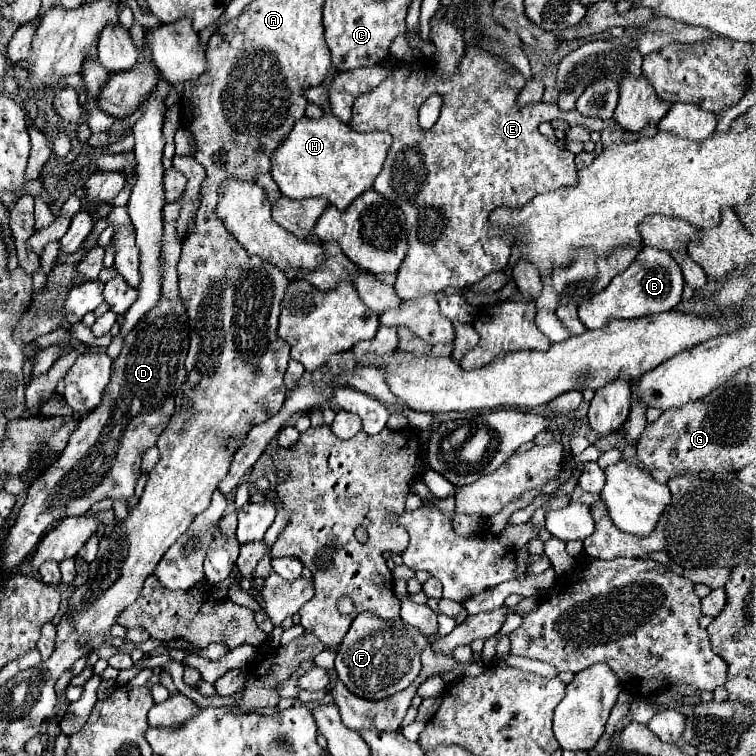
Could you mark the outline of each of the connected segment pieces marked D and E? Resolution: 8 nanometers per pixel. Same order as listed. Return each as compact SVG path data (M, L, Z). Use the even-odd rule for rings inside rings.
M161 296L157 306L125 336L119 360L113 362L111 382L103 392L101 404L79 420L59 460L31 484L17 522L3 542L3 570L15 568L29 552L33 552L41 536L55 522L67 516L85 514L91 502L103 498L129 500L133 496L137 478L141 476L141 456L149 446L155 446L175 410L175 396L185 380L187 348L189 318L185 314L185 300L167 300Z
M469 48L463 54L457 72L449 78L437 76L433 66L435 62L427 56L417 58L413 64L407 60L399 62L377 88L361 94L355 100L353 118L349 122L355 132L385 130L393 136L391 152L385 160L385 170L381 170L381 174L375 178L373 190L395 202L407 218L409 248L403 264L399 266L395 282L395 292L401 300L417 298L429 292L443 292L447 288L463 290L473 286L487 274L501 270L509 262L513 234L507 228L495 230L493 226L489 226L491 210L499 206L515 210L531 202L531 198L537 194L577 184L577 170L573 162L575 154L549 142L545 136L539 134L537 126L555 118L591 120L581 116L577 110L563 112L555 104L519 106L519 92L507 86L513 68L495 60L487 52L477 52L475 48ZM433 94L439 94L443 98L441 116L431 130L423 130L417 122L417 114L421 104Z

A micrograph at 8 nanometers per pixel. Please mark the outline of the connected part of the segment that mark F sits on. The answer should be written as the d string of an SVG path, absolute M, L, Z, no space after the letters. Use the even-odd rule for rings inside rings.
M361 612L337 650L335 670L339 680L357 696L367 700L383 700L397 692L403 692L421 670L421 652L429 644L429 638L417 628L403 624L401 618L387 622L373 612Z

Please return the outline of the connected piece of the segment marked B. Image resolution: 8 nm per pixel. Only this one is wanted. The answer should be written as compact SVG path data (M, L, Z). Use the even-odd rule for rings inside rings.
M645 246L639 256L631 262L631 266L617 274L605 290L589 298L587 302L579 304L579 320L587 328L603 328L613 318L643 318L643 316L655 316L661 312L673 310L681 300L683 290L683 274L677 262L671 258L667 250L661 248L649 248Z

